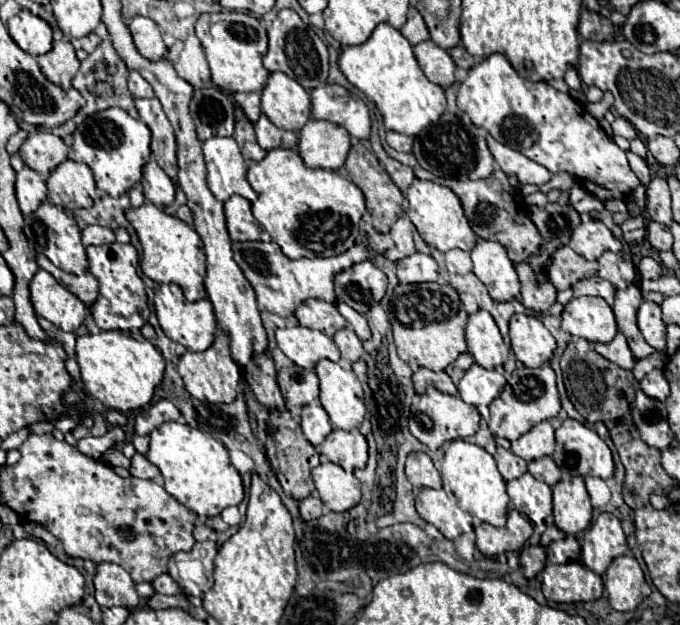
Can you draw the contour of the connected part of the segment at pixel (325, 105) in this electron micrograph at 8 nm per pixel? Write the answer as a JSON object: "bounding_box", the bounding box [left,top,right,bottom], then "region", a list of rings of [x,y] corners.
{"bounding_box":[311,85,371,139],"region":[[[323,85],[311,91],[313,119],[325,119],[345,127],[351,137],[367,139],[371,133],[369,109],[351,91],[341,85]]]}

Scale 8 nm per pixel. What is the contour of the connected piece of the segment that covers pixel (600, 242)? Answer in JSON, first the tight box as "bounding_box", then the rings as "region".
{"bounding_box":[569,219,623,259],"region":[[[597,219],[581,223],[573,231],[569,247],[585,259],[599,259],[605,251],[623,251],[623,243],[611,233],[611,229],[603,221]]]}

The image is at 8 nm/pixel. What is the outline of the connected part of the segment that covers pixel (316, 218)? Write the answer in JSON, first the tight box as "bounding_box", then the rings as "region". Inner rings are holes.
{"bounding_box":[247,149,365,259],"region":[[[271,149],[263,161],[251,163],[247,181],[259,195],[253,203],[253,217],[289,259],[333,257],[355,245],[365,213],[365,197],[339,171],[311,169],[297,151]]]}

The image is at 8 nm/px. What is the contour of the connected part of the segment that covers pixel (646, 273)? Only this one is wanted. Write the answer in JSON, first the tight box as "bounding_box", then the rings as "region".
{"bounding_box":[637,257,661,279],"region":[[[643,257],[639,261],[639,267],[637,269],[639,269],[639,275],[643,279],[657,279],[661,275],[661,265],[653,257]]]}

